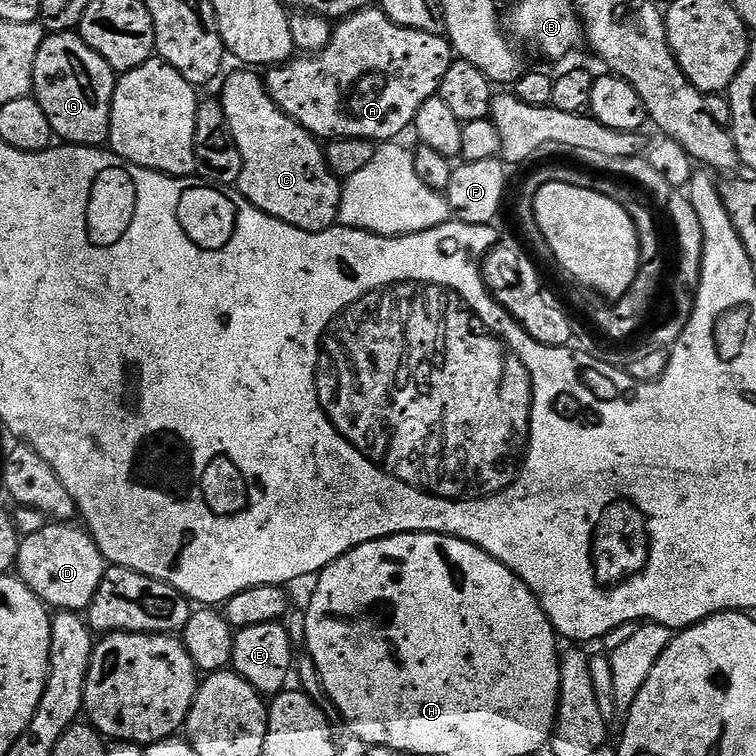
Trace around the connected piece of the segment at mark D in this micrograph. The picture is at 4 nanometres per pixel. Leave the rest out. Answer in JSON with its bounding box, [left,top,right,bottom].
[14,522,106,614]

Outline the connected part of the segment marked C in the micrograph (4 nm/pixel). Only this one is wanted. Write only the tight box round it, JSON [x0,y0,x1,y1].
[218,70,341,232]

